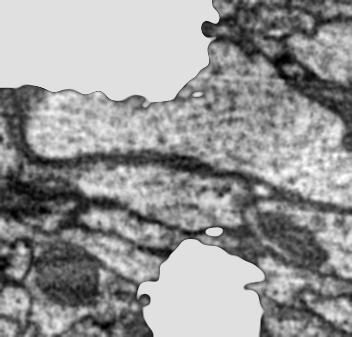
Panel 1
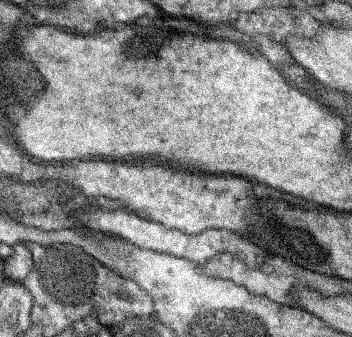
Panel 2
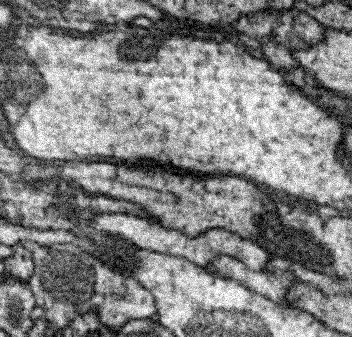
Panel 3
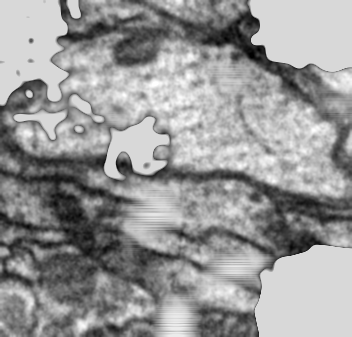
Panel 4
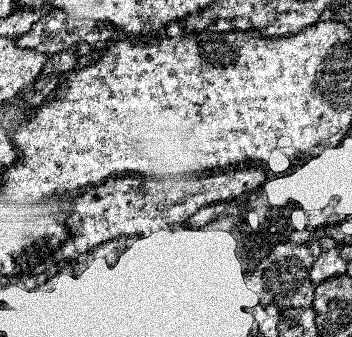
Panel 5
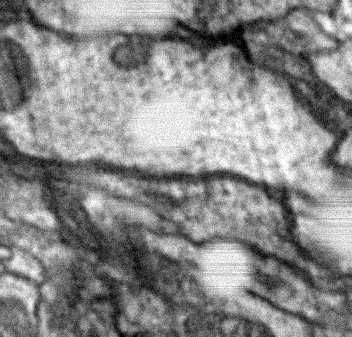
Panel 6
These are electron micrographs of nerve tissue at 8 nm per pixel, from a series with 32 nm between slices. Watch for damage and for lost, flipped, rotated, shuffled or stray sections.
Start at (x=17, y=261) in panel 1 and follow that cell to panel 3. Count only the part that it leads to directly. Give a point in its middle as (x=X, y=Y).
(x=21, y=266)

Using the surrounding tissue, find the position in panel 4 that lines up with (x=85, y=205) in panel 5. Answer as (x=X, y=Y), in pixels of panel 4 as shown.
(x=266, y=205)

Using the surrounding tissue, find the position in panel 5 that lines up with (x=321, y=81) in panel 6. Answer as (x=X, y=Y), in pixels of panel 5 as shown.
(x=30, y=81)

